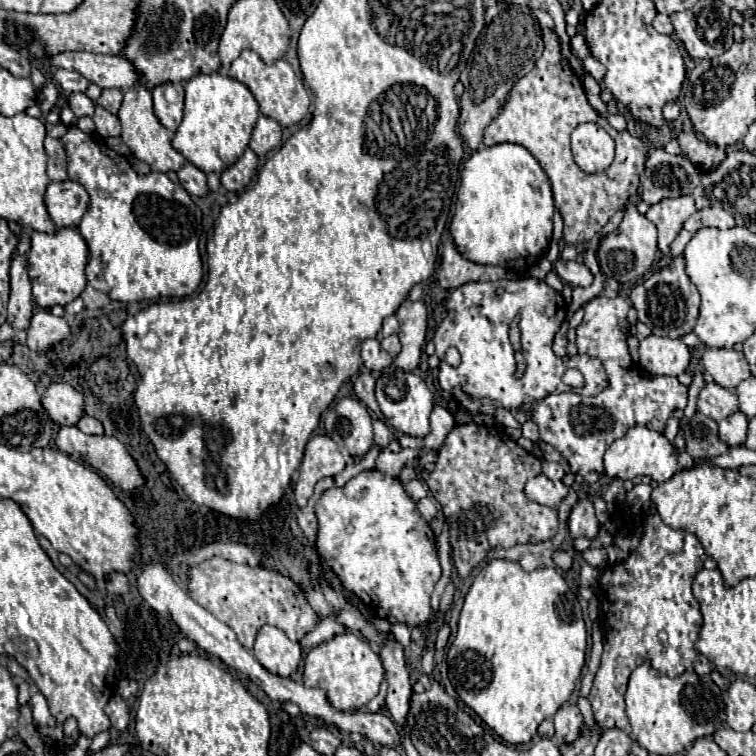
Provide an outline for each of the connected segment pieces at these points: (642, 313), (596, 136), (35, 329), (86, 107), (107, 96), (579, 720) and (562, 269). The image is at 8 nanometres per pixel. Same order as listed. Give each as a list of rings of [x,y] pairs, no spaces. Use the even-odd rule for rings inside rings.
[[[683,255],[675,257],[669,263],[667,271],[655,271],[645,283],[635,287],[629,297],[633,301],[633,307],[637,309],[639,321],[645,323],[653,335],[679,339],[693,329],[699,315],[699,291],[685,273]]]
[[[577,125],[571,135],[573,159],[585,173],[603,173],[615,155],[609,133],[597,125]]]
[[[37,309],[27,329],[27,345],[35,351],[47,351],[69,335],[69,325],[63,317],[55,317],[47,309]]]
[[[73,93],[69,97],[69,107],[71,111],[77,115],[77,117],[83,117],[83,115],[93,115],[93,109],[95,109],[95,103],[85,95],[85,93]]]
[[[103,89],[101,97],[97,99],[97,105],[101,105],[103,109],[107,109],[111,113],[117,113],[119,105],[121,105],[121,99],[123,99],[121,89]]]
[[[565,703],[557,713],[555,713],[555,737],[559,741],[571,741],[575,735],[579,735],[579,727],[583,725],[583,715],[577,705]]]
[[[557,259],[557,263],[555,263],[555,271],[557,271],[557,275],[565,281],[565,283],[569,283],[569,285],[573,285],[573,287],[589,287],[591,285],[591,281],[593,281],[593,275],[591,275],[591,271],[585,267],[585,263],[581,263],[581,261],[565,261],[565,259]]]

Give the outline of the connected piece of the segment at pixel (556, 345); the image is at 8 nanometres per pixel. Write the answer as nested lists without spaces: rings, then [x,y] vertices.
[[[567,321],[561,325],[561,329],[557,331],[557,335],[555,335],[555,341],[553,341],[553,351],[555,351],[555,355],[559,355],[559,357],[565,357],[567,353],[565,353],[565,345],[567,345],[567,339],[565,339],[565,333],[567,333]]]

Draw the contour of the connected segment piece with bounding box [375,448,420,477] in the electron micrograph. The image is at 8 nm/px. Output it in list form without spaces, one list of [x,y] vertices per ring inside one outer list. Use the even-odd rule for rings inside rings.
[[[405,448],[403,451],[399,451],[399,453],[381,451],[379,457],[377,457],[375,469],[381,471],[381,473],[385,473],[385,475],[391,475],[391,477],[393,477],[393,475],[399,475],[401,467],[403,467],[405,463],[414,461],[415,458],[419,457],[419,453],[419,449],[411,448]]]

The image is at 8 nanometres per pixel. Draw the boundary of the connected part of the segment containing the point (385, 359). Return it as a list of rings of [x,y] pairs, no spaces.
[[[365,339],[361,343],[361,359],[363,359],[363,365],[371,371],[381,371],[393,361],[391,355],[381,347],[379,339]]]

